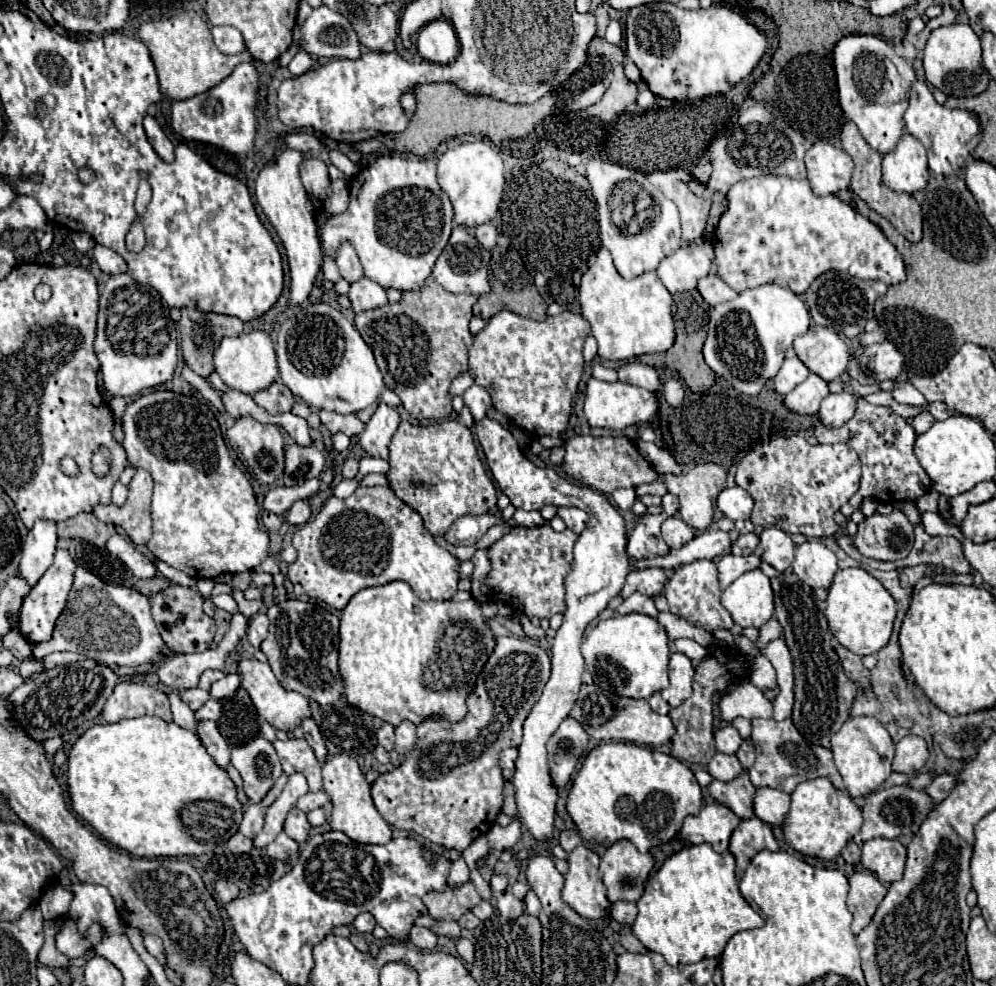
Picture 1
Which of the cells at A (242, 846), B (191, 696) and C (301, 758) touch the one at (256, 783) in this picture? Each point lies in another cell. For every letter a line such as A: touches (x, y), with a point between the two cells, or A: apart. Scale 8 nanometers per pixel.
A: apart
B: apart
C: touches (278, 756)

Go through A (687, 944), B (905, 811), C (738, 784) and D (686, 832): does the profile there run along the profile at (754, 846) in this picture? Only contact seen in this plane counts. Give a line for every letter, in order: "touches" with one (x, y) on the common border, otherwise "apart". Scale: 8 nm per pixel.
A: touches (735, 864)
B: apart
C: touches (748, 817)
D: touches (731, 835)

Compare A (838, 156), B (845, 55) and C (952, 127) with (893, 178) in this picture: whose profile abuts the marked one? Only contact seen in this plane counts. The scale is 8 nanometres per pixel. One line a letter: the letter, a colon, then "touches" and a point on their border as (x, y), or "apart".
A: apart
B: touches (896, 145)
C: touches (923, 147)

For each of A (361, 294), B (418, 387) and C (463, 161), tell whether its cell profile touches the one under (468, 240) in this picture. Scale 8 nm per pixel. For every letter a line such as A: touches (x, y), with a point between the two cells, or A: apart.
A: apart
B: touches (450, 291)
C: touches (463, 226)

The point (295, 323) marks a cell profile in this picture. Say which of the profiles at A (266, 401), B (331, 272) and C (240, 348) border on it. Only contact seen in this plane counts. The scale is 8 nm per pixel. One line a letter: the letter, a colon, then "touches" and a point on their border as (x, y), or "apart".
A: touches (287, 387)
B: apart
C: touches (276, 359)

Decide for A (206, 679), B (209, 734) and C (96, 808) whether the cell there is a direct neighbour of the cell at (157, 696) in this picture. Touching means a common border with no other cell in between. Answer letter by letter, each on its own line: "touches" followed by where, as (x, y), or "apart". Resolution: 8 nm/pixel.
A: apart
B: apart
C: touches (136, 716)

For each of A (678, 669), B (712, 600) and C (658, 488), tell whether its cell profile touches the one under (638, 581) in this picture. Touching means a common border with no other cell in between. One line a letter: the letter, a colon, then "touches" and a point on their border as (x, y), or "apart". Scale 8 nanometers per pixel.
A: apart
B: touches (665, 584)
C: apart

